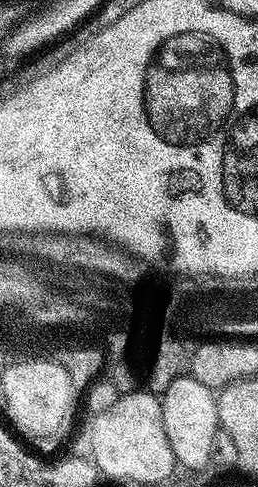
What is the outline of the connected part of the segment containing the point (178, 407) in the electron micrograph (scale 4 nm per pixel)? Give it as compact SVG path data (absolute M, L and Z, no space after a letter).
M178 376L160 395L163 412L163 432L167 432L167 444L175 456L178 467L201 470L210 465L211 443L219 428L217 394L207 384L199 384L191 376Z

